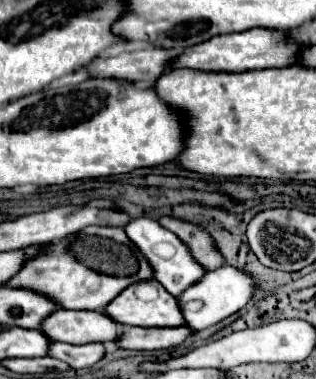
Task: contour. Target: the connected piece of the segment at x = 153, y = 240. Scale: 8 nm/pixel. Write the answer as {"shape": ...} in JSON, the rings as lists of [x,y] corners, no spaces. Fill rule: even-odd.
{"shape":[[[139,217],[129,221],[125,225],[125,233],[141,249],[141,253],[145,253],[147,261],[151,261],[151,267],[155,269],[155,279],[159,279],[175,297],[179,297],[187,287],[195,285],[195,281],[199,281],[207,273],[207,269],[199,265],[199,261],[195,261],[191,249],[179,237],[175,237],[175,233],[171,233],[151,217]]]}

